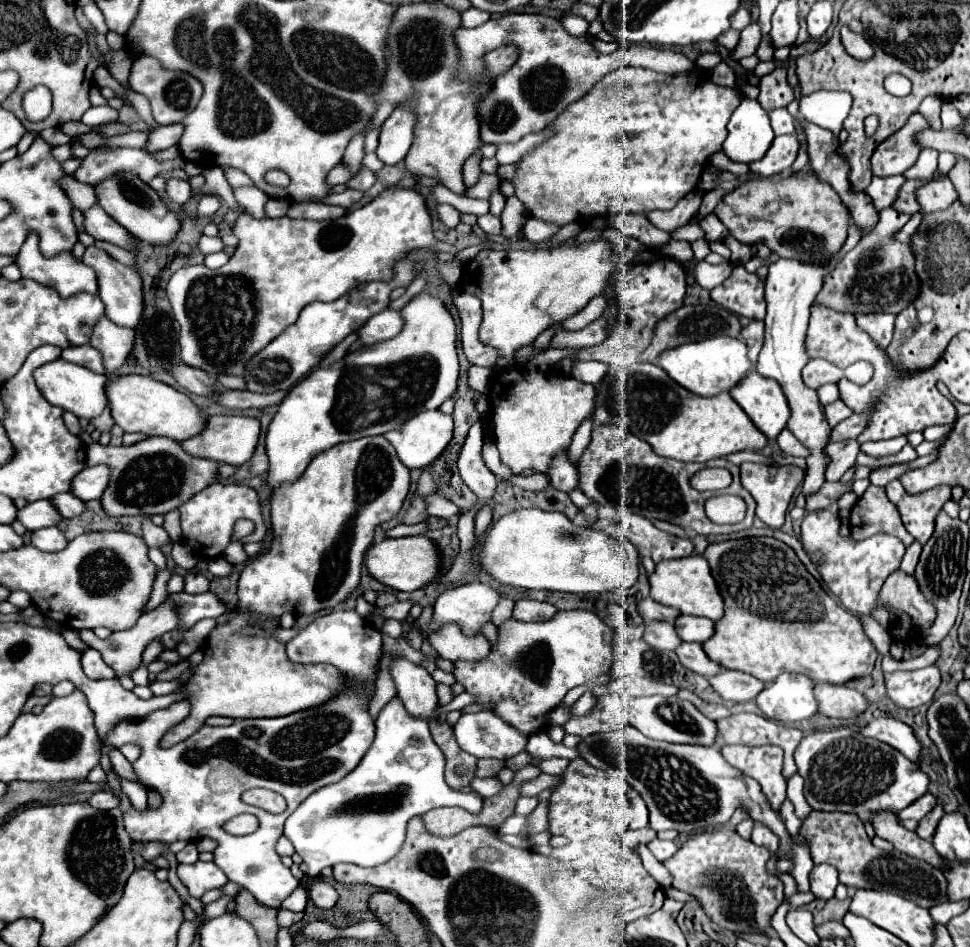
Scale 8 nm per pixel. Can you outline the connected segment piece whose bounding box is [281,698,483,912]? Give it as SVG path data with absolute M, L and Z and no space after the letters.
M393 698L381 710L381 714L375 722L377 724L375 742L367 750L367 754L363 756L359 766L351 774L347 774L343 780L313 792L305 800L305 804L301 804L287 818L285 836L291 840L291 844L295 846L295 852L307 864L307 872L300 880L299 886L293 890L293 894L281 902L283 910L291 910L291 912L303 912L305 910L309 901L307 893L309 883L307 882L317 878L325 866L335 866L339 862L349 862L349 864L357 864L357 866L377 866L377 864L385 864L387 860L397 856L397 852L401 850L401 844L405 840L407 822L413 816L425 814L437 806L459 806L459 808L465 808L465 810L475 812L475 814L481 812L481 802L483 802L481 794L477 794L477 792L455 792L445 784L446 761L443 752L439 750L439 746L431 738L430 720L411 718L409 712L405 712L405 708L401 706L401 700Z

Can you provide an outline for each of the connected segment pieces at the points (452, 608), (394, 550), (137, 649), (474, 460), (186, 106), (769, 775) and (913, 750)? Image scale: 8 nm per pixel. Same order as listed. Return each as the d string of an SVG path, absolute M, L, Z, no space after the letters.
M481 582L447 588L435 604L427 632L439 630L445 622L459 622L465 634L477 634L491 620L491 610L497 606L497 600L499 594Z
M425 534L407 536L407 538L387 538L383 542L373 544L365 554L365 566L369 574L379 582L403 592L415 592L431 584L439 576L439 562L441 556L437 544Z
M165 600L165 602L163 602L159 608L155 608L153 612L143 614L143 616L137 620L135 628L129 628L129 630L123 630L123 632L113 632L113 634L111 634L109 638L105 638L105 640L97 638L97 636L93 634L93 630L85 630L85 632L79 632L79 634L81 634L81 640L83 640L83 642L87 642L91 648L95 648L95 650L101 652L105 664L115 670L117 678L121 678L121 676L129 676L133 670L139 668L139 664L141 664L141 654L143 654L145 646L147 646L151 640L161 638L161 636L163 636L165 632L169 632L169 630L175 630L177 624L179 624L179 620L177 620L177 614L175 614L175 606L173 606L173 602Z
M477 420L467 434L467 440L463 444L463 450L459 454L459 472L465 484L477 492L481 502L487 502L497 486L495 474L485 466L481 458L483 450L483 422Z
M139 56L133 62L129 84L135 92L147 96L157 124L181 122L189 112L193 112L199 98L203 96L203 86L195 76L189 76L189 72L169 72L161 68L159 60L153 60L153 56Z
M725 746L723 758L745 776L759 782L773 810L781 810L787 798L787 780L783 776L783 752L777 746Z
M877 718L877 720L871 720L859 732L863 736L877 738L877 740L889 744L891 748L897 748L903 756L907 756L913 762L919 760L921 744L917 740L917 736L913 734L913 730L907 724L903 724L901 720L895 720L895 718Z

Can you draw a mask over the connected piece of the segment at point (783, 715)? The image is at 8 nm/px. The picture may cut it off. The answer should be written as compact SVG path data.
M783 672L775 682L755 698L757 706L771 720L791 724L817 714L817 700L813 694L815 682L803 674Z

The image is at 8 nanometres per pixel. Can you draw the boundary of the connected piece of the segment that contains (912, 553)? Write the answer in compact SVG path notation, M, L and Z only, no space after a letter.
M915 540L915 542L907 548L907 552L905 552L905 556L903 556L901 570L905 570L907 574L913 574L913 572L915 572L915 566L917 566L917 562L919 562L919 554L921 554L921 544Z

